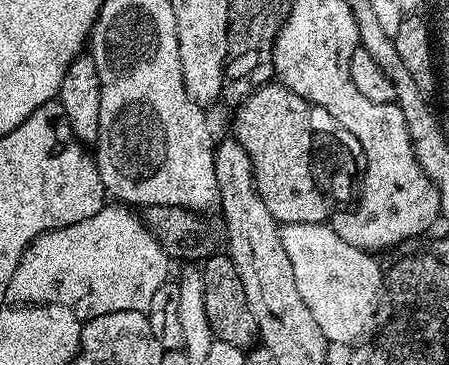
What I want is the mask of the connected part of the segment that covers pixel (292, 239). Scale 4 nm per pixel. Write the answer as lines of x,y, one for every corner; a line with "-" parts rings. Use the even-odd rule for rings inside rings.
293,222
280,227
281,246
289,254
297,290
309,306
309,314
332,345
355,346
374,337
379,328
379,311
385,304
385,272
374,255
357,246
349,246
345,238
331,229
330,223

